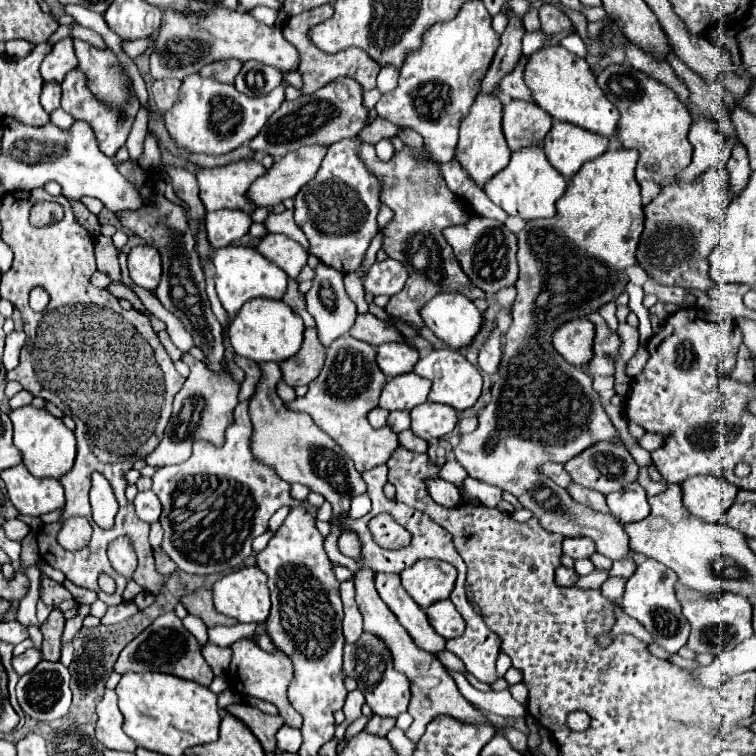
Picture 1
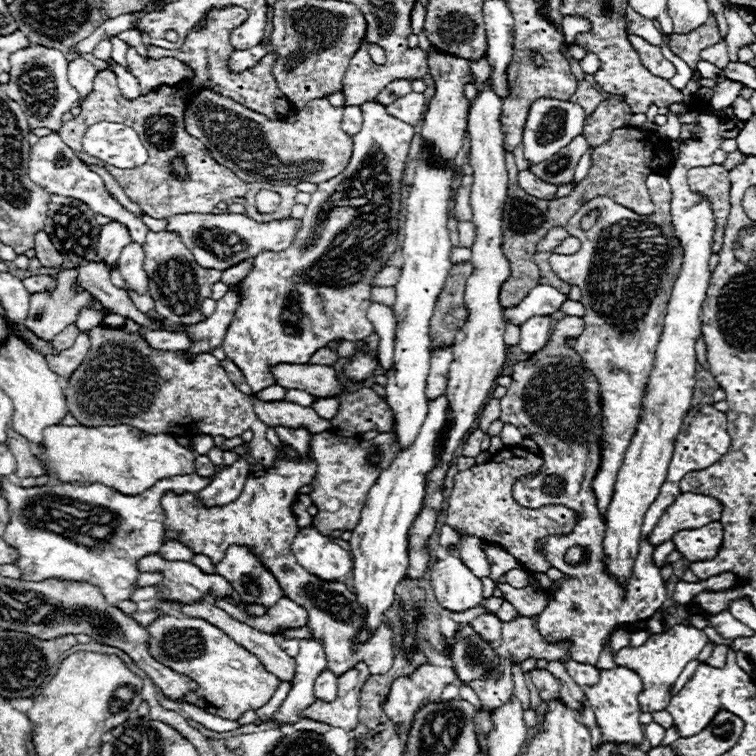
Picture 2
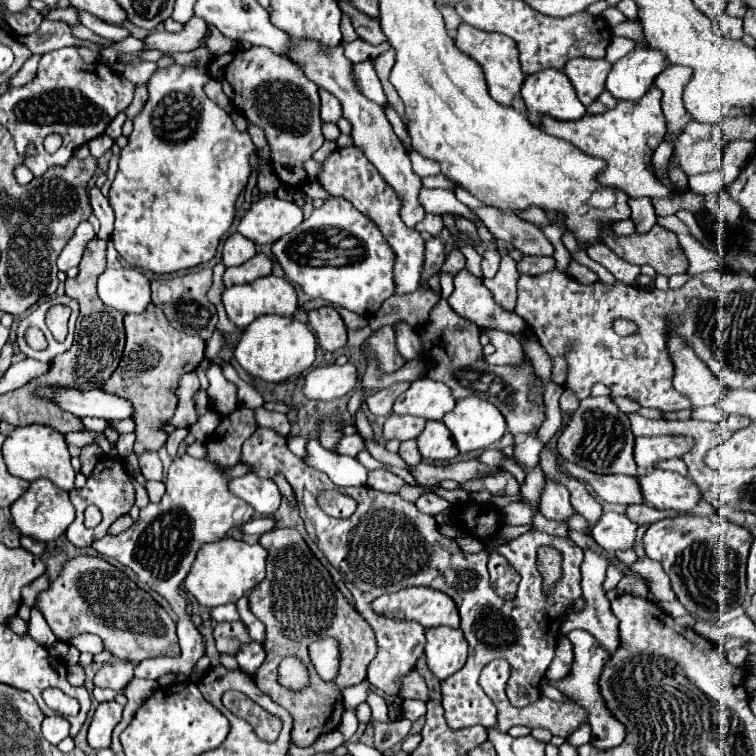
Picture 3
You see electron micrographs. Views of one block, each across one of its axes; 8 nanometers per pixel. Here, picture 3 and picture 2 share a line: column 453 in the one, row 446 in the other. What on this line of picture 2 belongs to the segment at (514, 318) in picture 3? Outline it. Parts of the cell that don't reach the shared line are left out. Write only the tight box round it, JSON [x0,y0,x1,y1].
[160,426,394,676]

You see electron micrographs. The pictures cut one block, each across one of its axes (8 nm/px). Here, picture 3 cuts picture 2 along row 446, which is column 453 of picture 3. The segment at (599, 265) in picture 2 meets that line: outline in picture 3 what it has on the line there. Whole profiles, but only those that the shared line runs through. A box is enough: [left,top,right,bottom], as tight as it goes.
[374,586,460,628]

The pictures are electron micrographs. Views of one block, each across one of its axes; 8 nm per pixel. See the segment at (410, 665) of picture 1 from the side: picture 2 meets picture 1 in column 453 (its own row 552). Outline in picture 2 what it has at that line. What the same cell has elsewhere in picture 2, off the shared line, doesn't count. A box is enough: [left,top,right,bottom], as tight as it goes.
[672,522,724,562]

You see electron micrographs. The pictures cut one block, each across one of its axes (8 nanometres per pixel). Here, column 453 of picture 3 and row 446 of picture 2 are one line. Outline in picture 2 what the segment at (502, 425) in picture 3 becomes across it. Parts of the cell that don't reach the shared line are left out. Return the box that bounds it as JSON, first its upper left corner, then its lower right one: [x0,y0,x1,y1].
[350,396,448,644]

